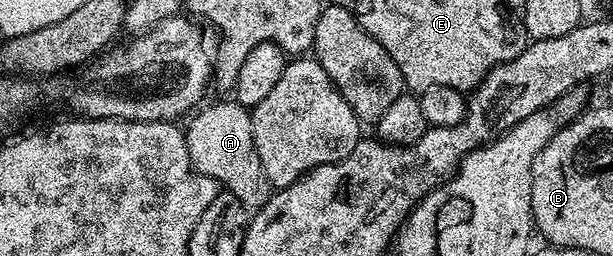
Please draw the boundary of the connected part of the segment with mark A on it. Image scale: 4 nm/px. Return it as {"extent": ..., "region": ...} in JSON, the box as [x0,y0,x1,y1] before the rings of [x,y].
{"extent":[185,99,273,211],"region":[[[234,99],[219,101],[216,105],[206,105],[204,104],[190,118],[192,121],[185,125],[189,159],[197,171],[218,181],[220,186],[225,187],[226,192],[237,195],[237,199],[241,199],[248,211],[261,208],[270,199],[273,190],[265,175],[265,167],[261,167],[257,147],[253,143],[251,110]]]}

